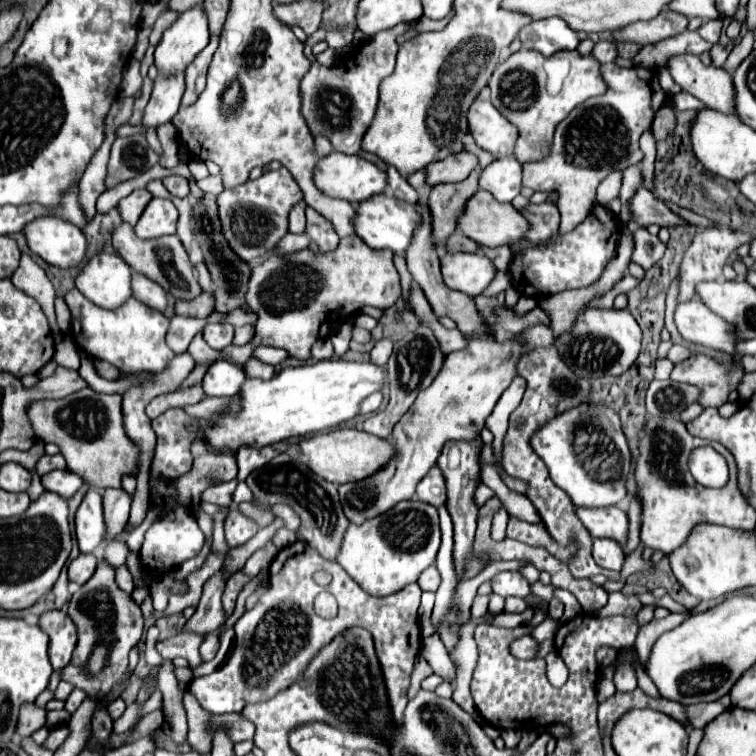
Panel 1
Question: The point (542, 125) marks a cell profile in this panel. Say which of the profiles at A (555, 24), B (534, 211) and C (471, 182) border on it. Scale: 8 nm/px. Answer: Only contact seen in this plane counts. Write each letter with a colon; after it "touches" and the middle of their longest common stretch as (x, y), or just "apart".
A: touches (536, 51)
B: apart
C: apart

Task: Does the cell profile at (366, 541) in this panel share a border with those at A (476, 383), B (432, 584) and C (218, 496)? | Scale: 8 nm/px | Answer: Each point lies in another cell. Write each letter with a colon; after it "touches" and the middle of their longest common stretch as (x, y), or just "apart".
A: touches (382, 512)
B: touches (424, 570)
C: apart

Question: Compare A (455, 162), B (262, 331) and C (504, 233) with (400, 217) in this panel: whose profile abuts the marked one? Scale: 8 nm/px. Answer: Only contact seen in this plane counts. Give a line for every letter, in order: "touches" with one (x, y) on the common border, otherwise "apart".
A: apart
B: touches (371, 247)
C: apart

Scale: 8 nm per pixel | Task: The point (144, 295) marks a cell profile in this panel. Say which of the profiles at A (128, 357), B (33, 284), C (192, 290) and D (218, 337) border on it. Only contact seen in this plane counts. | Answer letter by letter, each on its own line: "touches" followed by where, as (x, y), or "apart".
A: touches (147, 304)
B: apart
C: touches (152, 280)
D: apart

